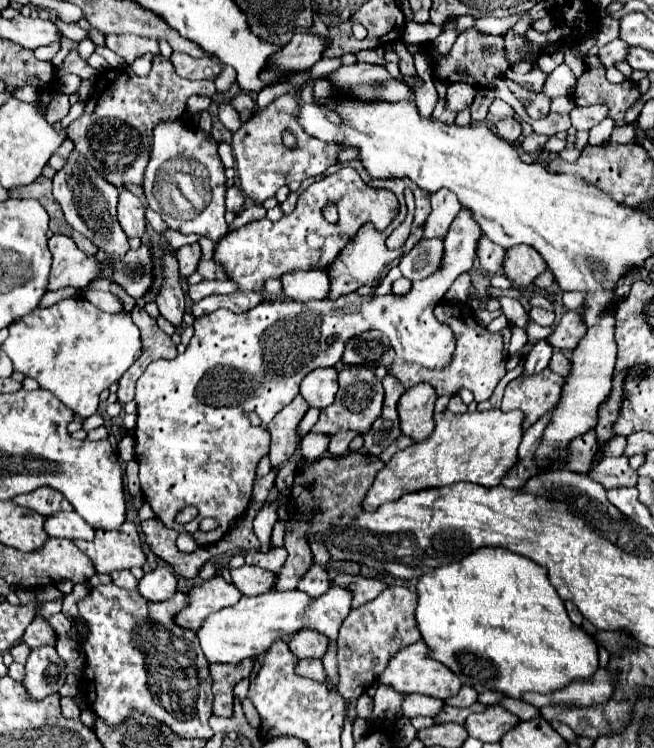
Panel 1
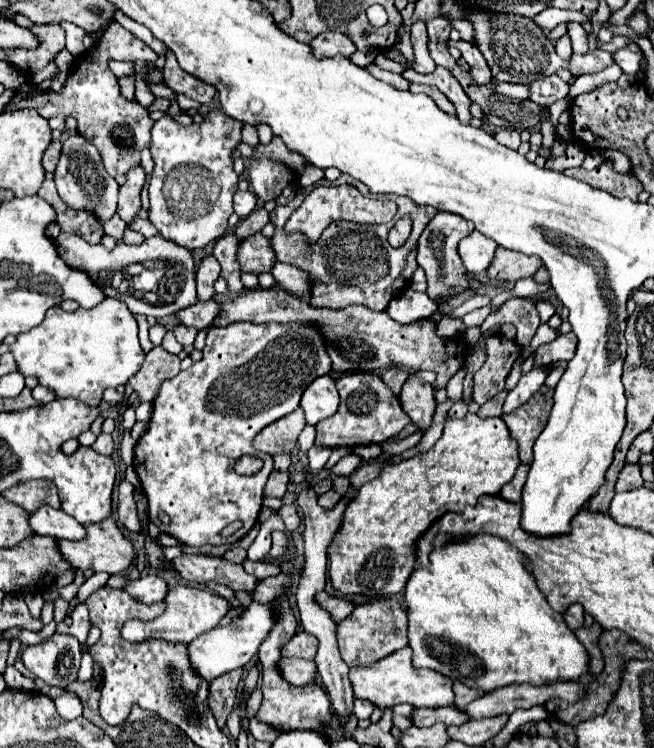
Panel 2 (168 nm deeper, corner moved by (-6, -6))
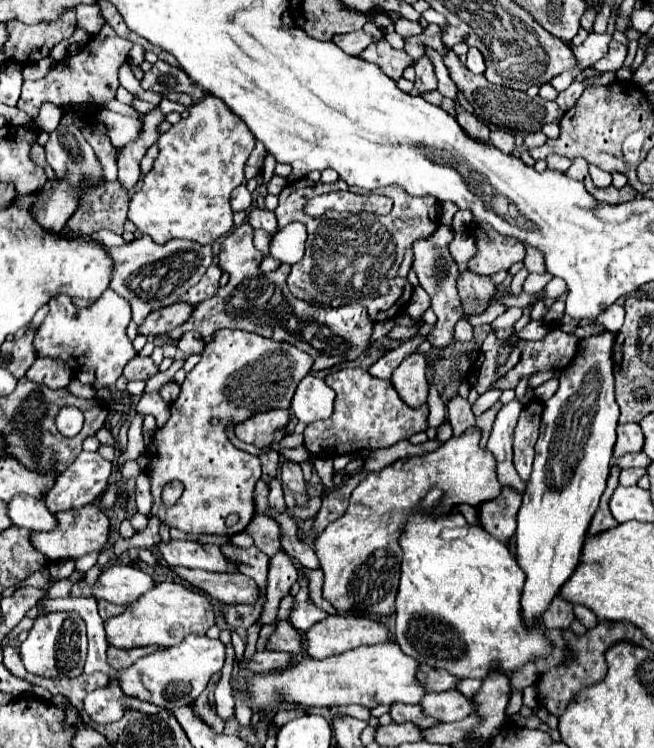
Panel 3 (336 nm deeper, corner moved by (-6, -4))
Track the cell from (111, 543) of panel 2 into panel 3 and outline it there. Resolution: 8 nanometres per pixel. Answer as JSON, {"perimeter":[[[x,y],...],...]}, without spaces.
{"perimeter":[[[84,506],[82,510],[66,510],[58,512],[58,528],[52,532],[34,532],[32,544],[38,552],[42,552],[48,560],[76,560],[90,552],[102,552],[110,542],[110,520],[98,506]]]}

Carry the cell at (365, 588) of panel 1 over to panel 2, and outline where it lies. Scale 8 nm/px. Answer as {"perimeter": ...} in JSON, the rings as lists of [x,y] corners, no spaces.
{"perimeter":[[[326,592],[316,594],[316,600],[318,600],[322,606],[326,606],[326,612],[332,616],[332,620],[334,620],[336,624],[342,622],[346,616],[350,616],[350,610],[354,610],[354,604],[352,604],[352,602],[346,602],[346,600],[342,600],[342,598],[334,598],[334,596],[326,594]]]}

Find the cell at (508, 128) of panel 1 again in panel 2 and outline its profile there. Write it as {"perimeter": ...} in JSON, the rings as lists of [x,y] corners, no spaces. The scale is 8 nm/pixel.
{"perimeter":[[[498,130],[498,132],[494,134],[494,138],[496,138],[500,144],[504,144],[504,146],[508,146],[508,148],[512,148],[512,150],[518,150],[518,146],[520,146],[520,134],[518,134],[516,130]]]}

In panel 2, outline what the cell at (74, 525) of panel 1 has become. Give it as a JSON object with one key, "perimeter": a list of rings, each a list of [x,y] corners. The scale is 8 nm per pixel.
{"perimeter":[[[42,506],[34,510],[28,518],[28,524],[34,534],[50,536],[50,538],[68,538],[68,540],[80,540],[84,536],[82,524],[78,524],[72,516],[66,516],[66,512]]]}

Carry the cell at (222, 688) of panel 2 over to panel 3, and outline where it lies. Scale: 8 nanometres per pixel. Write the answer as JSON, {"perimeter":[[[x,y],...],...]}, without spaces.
{"perimeter":[[[202,692],[202,694],[198,696],[198,700],[194,702],[194,710],[196,710],[196,714],[198,714],[208,726],[212,726],[214,730],[224,730],[224,720],[216,714],[214,704],[210,704],[208,692]]]}

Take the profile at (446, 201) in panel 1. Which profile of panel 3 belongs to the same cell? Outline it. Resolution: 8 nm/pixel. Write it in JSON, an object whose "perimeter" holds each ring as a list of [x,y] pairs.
{"perimeter":[[[440,222],[438,228],[434,230],[434,234],[430,234],[430,238],[420,238],[414,242],[414,266],[412,268],[420,280],[420,286],[428,292],[430,302],[432,302],[432,310],[438,316],[434,330],[428,334],[428,340],[434,344],[432,354],[428,354],[432,358],[432,362],[436,362],[440,358],[438,348],[446,346],[452,340],[454,326],[462,318],[462,302],[460,302],[460,294],[456,290],[460,270],[458,270],[456,262],[450,258],[450,250],[448,250],[448,244],[452,240],[454,240],[454,228]]]}

